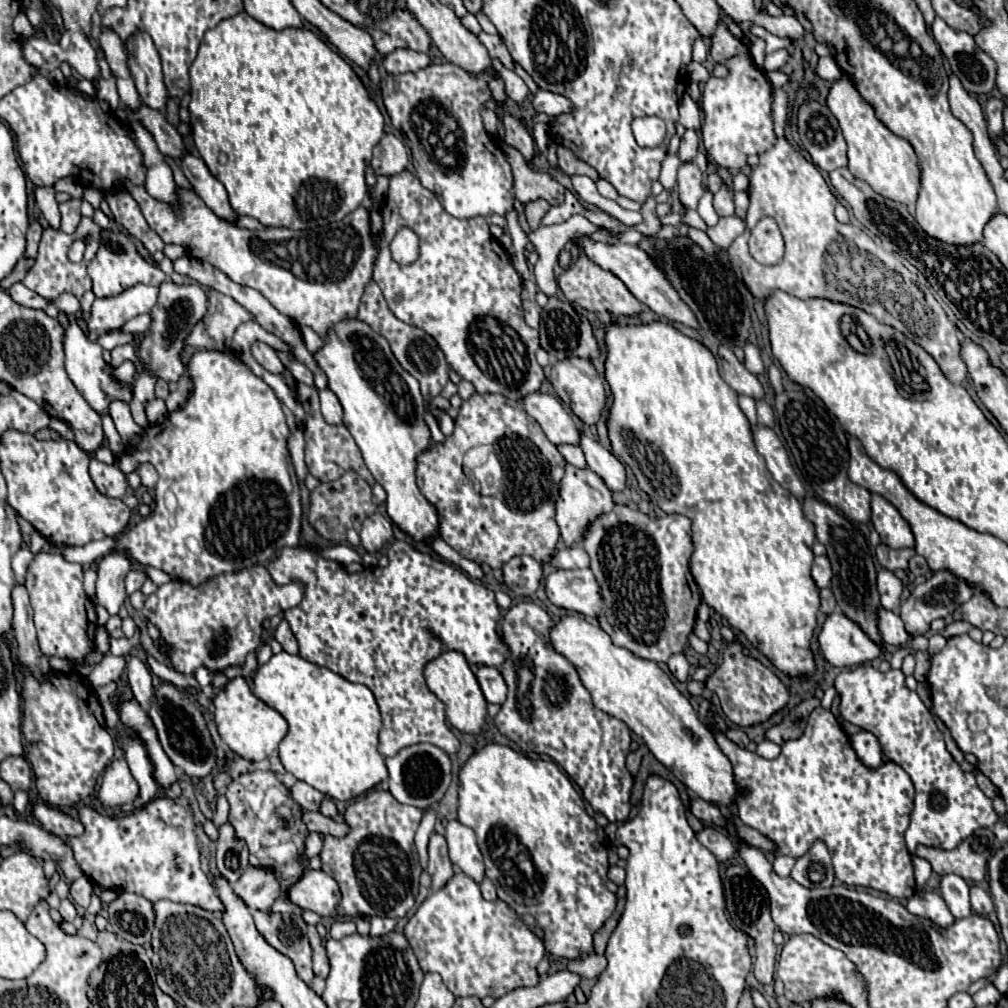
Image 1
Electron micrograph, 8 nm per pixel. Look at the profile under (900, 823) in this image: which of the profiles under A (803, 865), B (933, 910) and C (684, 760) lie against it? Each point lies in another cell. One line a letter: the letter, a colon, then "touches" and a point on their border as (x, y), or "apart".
A: touches (827, 851)
B: touches (909, 896)
C: touches (729, 761)

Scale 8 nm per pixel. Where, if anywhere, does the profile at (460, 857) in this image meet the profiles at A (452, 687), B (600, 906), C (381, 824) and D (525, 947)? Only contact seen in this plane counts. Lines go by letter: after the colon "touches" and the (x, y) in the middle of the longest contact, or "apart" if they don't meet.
A: apart
B: touches (476, 842)
C: apart
D: touches (467, 875)

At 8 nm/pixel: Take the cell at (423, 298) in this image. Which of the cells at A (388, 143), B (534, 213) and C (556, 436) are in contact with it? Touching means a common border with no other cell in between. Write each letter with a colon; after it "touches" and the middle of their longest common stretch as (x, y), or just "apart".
A: touches (398, 173)
B: apart
C: touches (530, 393)

